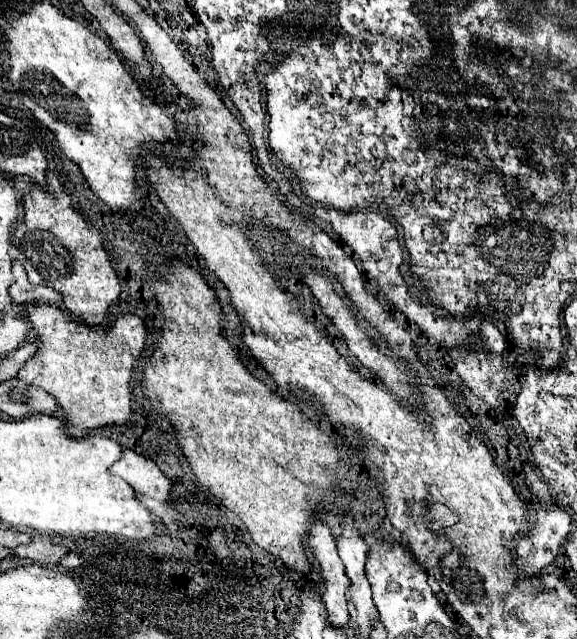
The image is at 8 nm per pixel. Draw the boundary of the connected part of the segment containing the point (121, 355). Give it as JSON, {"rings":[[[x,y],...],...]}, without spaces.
{"rings":[[[26,304],[24,310],[26,310],[26,318],[28,318],[30,326],[36,332],[38,350],[20,368],[18,378],[26,384],[38,386],[40,390],[44,390],[52,398],[56,398],[56,402],[60,404],[60,408],[64,412],[64,422],[66,422],[68,430],[90,432],[98,426],[128,422],[132,416],[130,376],[132,376],[132,364],[138,360],[138,356],[144,348],[144,342],[146,342],[144,322],[134,314],[122,314],[112,324],[100,328],[100,326],[88,326],[50,304]]]}

